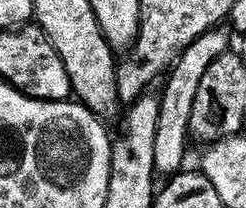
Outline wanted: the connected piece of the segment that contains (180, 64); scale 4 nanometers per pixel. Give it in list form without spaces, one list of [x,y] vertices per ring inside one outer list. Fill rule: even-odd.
[[[223,26],[210,28],[202,32],[191,45],[179,53],[173,67],[166,73],[163,92],[159,97],[159,113],[157,114],[157,134],[153,134],[155,143],[155,170],[156,173],[174,174],[184,167],[183,155],[189,145],[189,114],[193,114],[193,98],[197,98],[197,86],[201,82],[201,74],[209,70],[213,58],[228,51],[228,29]],[[227,31],[227,32],[226,32]]]

